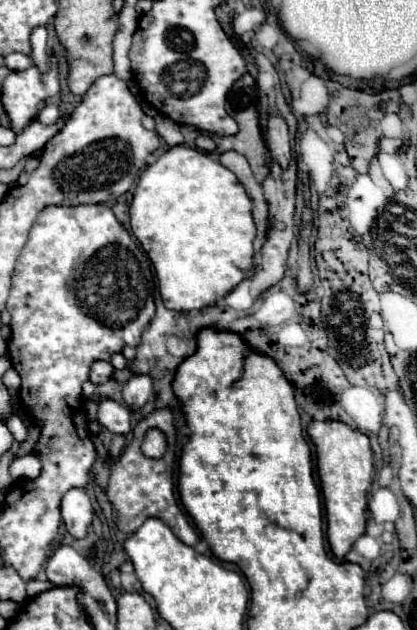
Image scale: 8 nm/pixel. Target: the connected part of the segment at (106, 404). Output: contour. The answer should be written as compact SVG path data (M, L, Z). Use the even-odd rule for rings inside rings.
M99 398L97 422L113 434L127 434L131 430L131 410L125 404L117 404L111 398Z

